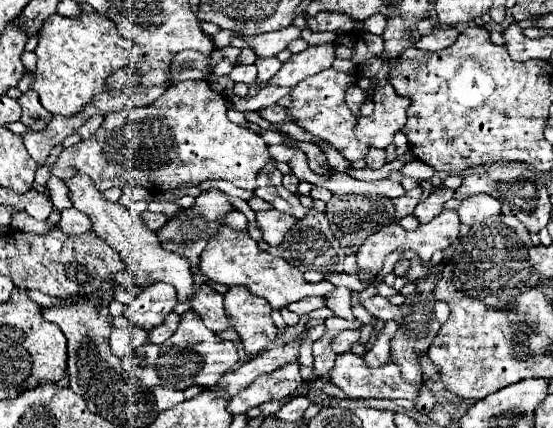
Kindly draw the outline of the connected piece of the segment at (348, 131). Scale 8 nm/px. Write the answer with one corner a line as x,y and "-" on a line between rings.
320,84
318,90
316,86
294,86
290,90
292,104
288,108
288,118
306,132
310,132
314,138
318,138
320,142
326,142
332,148
336,148
348,162
356,162
366,156
368,148
362,146
354,136
356,116
348,110
344,100
348,88
350,86
338,86
338,84

